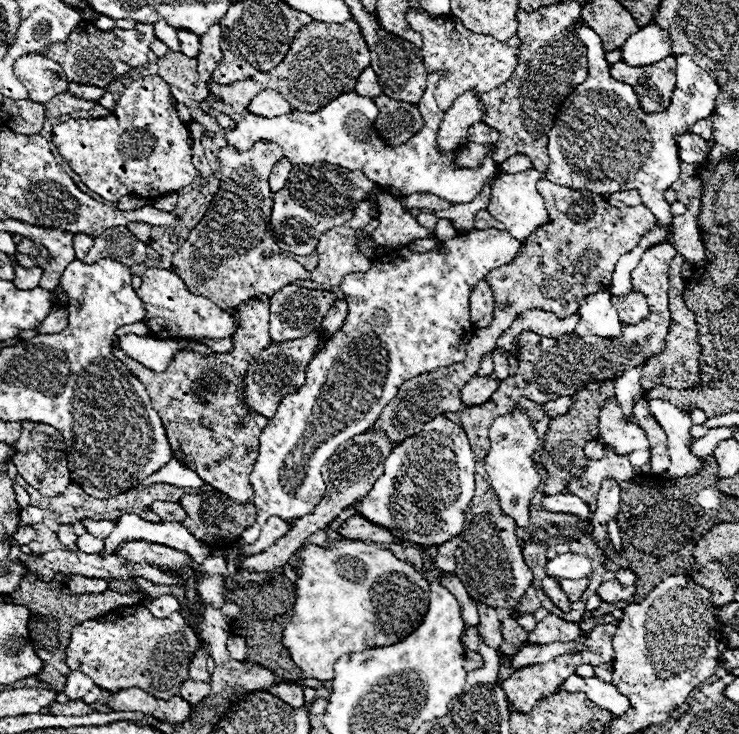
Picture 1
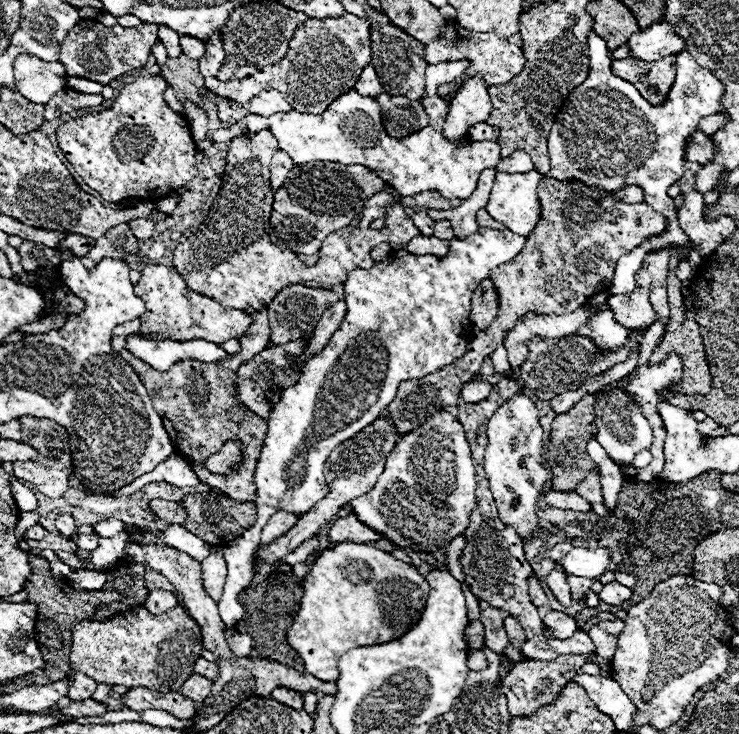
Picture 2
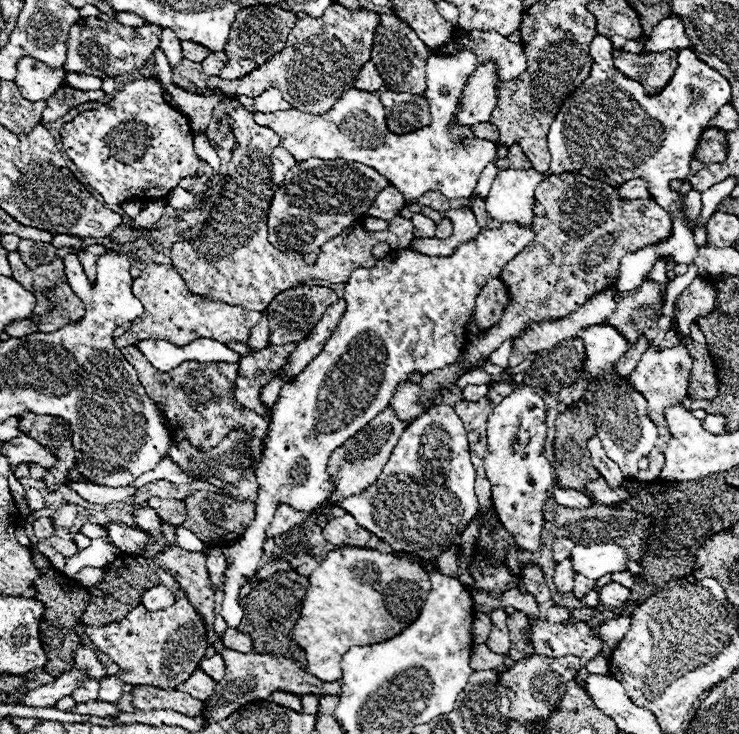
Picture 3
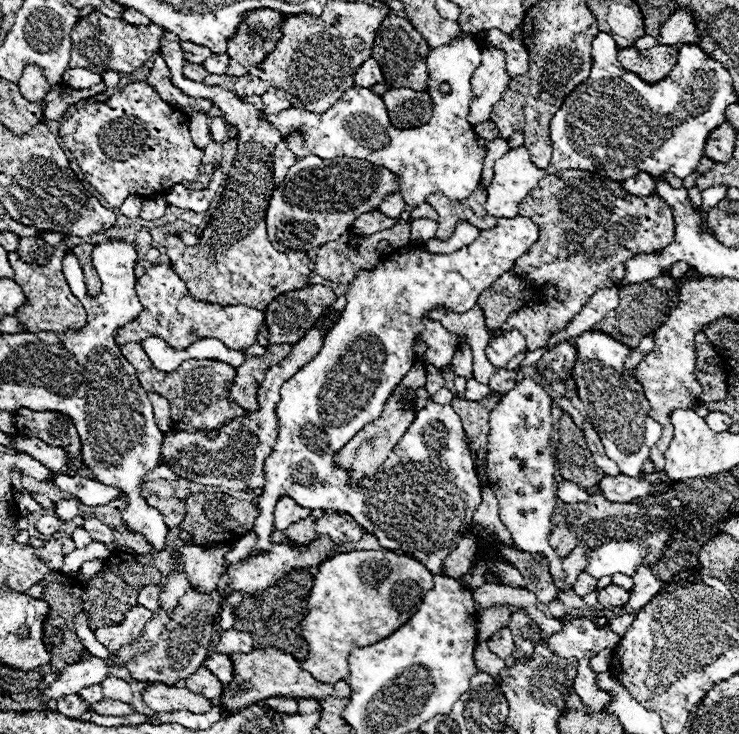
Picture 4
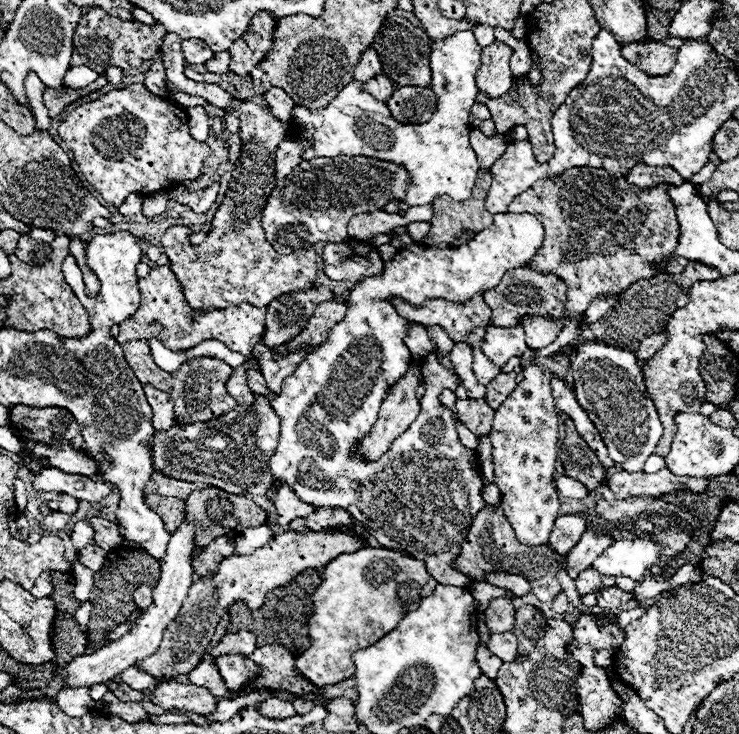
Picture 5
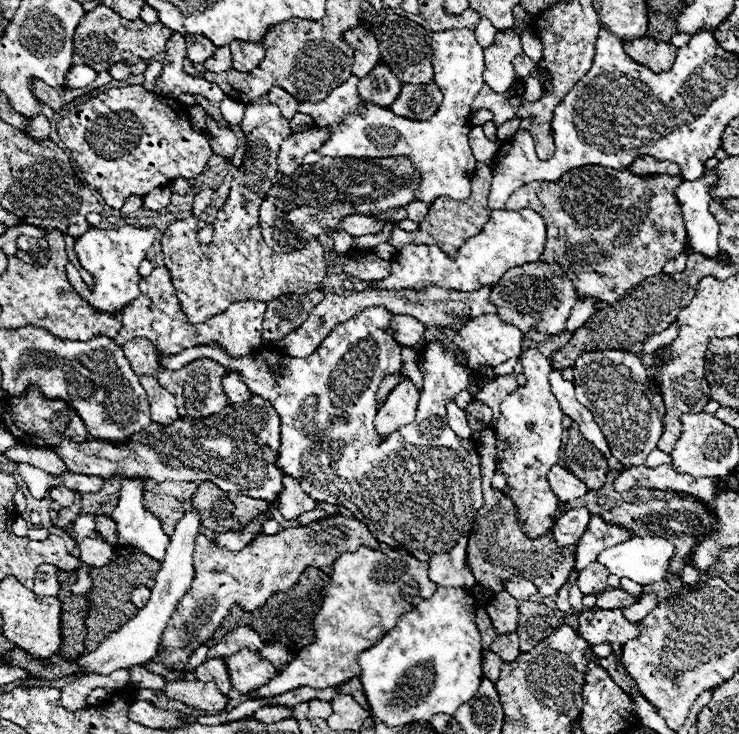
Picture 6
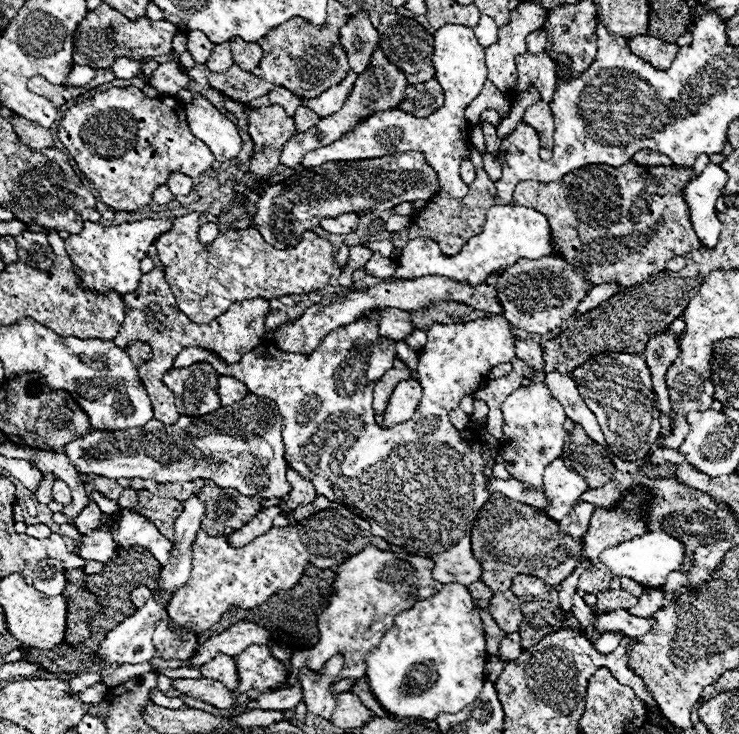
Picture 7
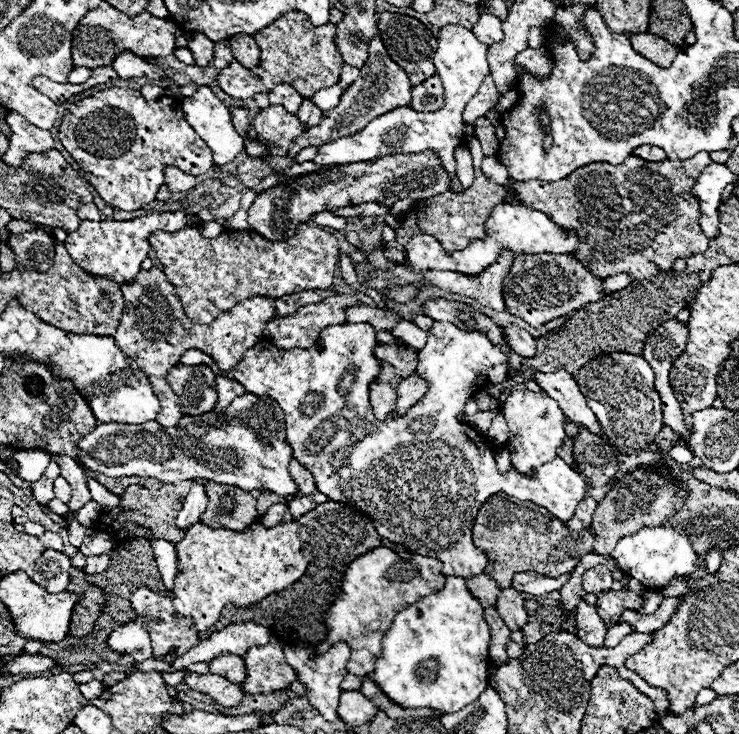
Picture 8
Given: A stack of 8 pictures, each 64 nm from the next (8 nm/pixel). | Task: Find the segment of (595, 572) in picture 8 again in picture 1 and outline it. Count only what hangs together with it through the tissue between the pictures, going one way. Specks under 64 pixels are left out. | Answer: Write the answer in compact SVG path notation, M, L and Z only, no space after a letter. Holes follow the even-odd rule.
M558 580L560 588L564 590L564 594L568 596L570 602L576 602L580 600L580 596L584 594L584 590L588 588L588 580Z

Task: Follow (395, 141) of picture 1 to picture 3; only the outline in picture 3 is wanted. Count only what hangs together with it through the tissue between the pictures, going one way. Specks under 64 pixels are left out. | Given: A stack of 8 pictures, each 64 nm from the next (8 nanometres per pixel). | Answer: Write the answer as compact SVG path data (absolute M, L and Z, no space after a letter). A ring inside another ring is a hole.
M386 90L378 98L386 112L386 124L394 134L408 134L430 124L430 110L424 96Z

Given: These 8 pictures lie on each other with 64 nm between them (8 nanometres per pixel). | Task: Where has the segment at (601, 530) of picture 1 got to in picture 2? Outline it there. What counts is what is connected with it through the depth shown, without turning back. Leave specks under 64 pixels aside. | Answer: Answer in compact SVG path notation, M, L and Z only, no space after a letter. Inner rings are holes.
M590 440L588 442L586 452L594 460L594 464L600 468L604 508L608 512L614 512L614 508L618 504L618 495L622 488L622 482L624 482L624 476L619 467L616 464L612 464L612 460L608 458L608 454L604 452L604 448L596 440Z

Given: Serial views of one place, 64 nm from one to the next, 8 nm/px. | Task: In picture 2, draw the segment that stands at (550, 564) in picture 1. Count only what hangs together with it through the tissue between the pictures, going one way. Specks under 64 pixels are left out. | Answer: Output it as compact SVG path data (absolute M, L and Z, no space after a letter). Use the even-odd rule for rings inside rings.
M572 548L564 558L556 562L558 568L562 568L568 576L580 576L580 578L596 578L604 574L608 568L610 556L604 548L598 550L584 550L584 548Z

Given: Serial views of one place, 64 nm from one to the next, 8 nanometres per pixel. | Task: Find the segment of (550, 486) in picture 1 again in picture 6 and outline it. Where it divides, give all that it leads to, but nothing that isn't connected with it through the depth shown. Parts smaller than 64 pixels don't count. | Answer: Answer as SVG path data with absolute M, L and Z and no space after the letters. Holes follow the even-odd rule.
M574 422L568 428L568 440L562 450L562 460L564 466L574 472L576 478L584 480L590 490L604 486L608 476L608 462L588 440L584 440Z

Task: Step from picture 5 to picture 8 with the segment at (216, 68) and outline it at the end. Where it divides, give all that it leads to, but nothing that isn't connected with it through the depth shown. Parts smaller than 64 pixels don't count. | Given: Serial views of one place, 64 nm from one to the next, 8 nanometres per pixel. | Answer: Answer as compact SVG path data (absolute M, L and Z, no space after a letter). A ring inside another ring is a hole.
M228 40L216 42L216 44L214 44L214 58L212 58L210 66L222 70L222 68L226 68L230 62L234 62L234 56L232 56L232 48L230 48Z

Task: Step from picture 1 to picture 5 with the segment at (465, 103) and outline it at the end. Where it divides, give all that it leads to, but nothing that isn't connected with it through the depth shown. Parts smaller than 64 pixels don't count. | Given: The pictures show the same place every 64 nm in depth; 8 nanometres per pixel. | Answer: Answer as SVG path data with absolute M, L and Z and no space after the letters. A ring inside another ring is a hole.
M498 40L482 50L482 66L476 72L476 86L480 92L486 92L490 98L498 98L510 90L514 82L510 56L512 48ZM476 102L474 106L472 106L470 112L470 124L474 126L474 128L478 128L484 120L488 120L491 118L490 110L488 110L488 106L486 104L480 104L480 102Z

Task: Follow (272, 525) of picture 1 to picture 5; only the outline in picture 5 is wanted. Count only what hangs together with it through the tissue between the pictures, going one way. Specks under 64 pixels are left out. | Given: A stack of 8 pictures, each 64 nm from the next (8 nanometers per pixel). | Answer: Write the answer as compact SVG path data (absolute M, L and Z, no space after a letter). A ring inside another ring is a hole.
M282 484L280 490L274 494L274 508L276 508L278 526L288 526L292 520L306 518L308 514L314 512L314 508L298 500L298 496L286 484Z

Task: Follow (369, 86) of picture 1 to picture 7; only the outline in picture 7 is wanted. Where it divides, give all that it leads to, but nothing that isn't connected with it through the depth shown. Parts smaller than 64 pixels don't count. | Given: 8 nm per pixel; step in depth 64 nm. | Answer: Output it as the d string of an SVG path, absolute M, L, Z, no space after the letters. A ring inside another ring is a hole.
M358 14L340 30L340 40L348 54L348 64L352 72L362 74L368 68L378 44L378 30L372 26L368 16Z

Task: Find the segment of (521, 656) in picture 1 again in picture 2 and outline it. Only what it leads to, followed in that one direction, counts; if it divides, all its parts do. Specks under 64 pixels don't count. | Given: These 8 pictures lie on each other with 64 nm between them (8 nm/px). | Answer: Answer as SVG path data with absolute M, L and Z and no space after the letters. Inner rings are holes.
M660 248L650 252L644 258L640 272L636 274L636 286L650 290L650 304L656 312L656 320L668 324L670 310L668 310L668 294L666 294L666 276L668 276L668 260L672 248ZM634 330L634 332L628 332L628 340L624 342L624 346L620 346L618 350L612 350L612 352L602 352L592 338L588 336L568 336L568 338L560 338L560 340L540 340L540 338L534 338L528 348L530 348L530 354L526 358L526 362L520 366L520 378L518 380L512 380L512 378L504 378L500 382L494 384L488 400L482 400L480 404L466 404L466 402L460 402L458 404L458 422L464 424L466 428L466 436L468 436L468 442L470 446L486 446L486 424L490 420L490 416L508 400L512 398L516 392L532 392L538 400L552 400L554 396L562 394L562 392L570 392L570 390L578 390L584 380L588 376L596 376L596 374L604 374L608 372L612 366L620 364L620 362L626 362L630 352L634 348L640 348L642 346L642 340L644 340L644 330ZM476 452L476 510L470 514L470 524L464 530L466 546L460 554L460 566L464 572L464 582L468 584L470 592L478 600L486 600L490 606L508 610L518 624L526 632L526 644L520 648L522 660L554 660L562 654L592 654L594 644L590 636L582 630L576 632L576 636L568 640L546 640L542 636L542 620L538 616L538 610L530 604L528 598L528 578L532 576L532 568L528 560L524 558L522 540L516 534L516 530L508 524L504 524L498 516L496 502L490 492L490 484L486 480L486 472L482 468L482 452Z

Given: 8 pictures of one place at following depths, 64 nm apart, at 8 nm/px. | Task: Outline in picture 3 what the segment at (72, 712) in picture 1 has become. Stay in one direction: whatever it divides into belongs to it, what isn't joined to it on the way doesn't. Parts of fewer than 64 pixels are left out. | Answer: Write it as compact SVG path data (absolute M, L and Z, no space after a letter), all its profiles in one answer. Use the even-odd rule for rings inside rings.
M84 702L84 704L76 704L74 714L88 714L88 716L100 716L100 718L106 718L106 716L114 716L118 714L120 710L112 704L112 702Z

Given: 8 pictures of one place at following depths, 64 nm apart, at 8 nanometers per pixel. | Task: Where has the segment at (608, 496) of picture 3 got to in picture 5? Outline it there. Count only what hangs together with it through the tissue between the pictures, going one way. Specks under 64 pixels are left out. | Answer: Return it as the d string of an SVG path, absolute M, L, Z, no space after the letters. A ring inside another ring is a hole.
M662 468L656 474L646 474L646 472L628 474L622 470L608 474L606 484L618 500L626 500L630 496L660 496L678 488L702 492L706 488L706 478L698 478L698 480L678 478L672 472L668 472L668 468Z

